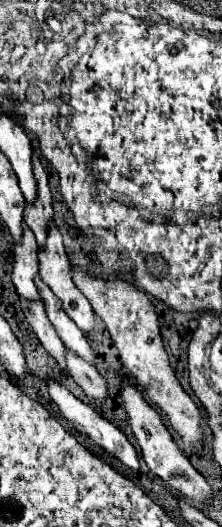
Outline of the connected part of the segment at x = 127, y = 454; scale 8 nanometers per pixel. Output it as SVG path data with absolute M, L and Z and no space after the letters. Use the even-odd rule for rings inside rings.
M54 379L48 381L48 393L50 399L58 405L60 413L74 425L74 429L88 435L96 445L110 451L126 467L138 469L136 449L130 445L126 435L110 421L100 417L92 405L86 405L80 399L76 399L64 385L60 385Z

